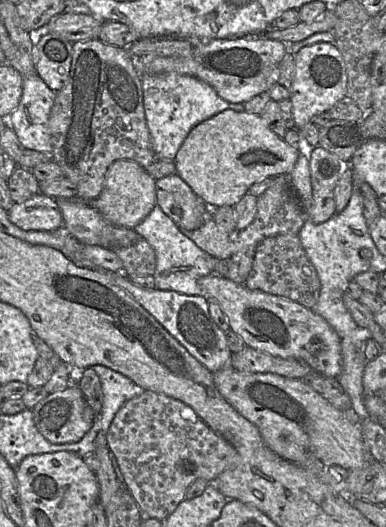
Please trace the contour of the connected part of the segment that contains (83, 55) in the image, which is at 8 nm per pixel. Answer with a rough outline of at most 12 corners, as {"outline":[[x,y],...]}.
{"outline":[[73,42],[48,125],[52,161],[94,201],[108,168],[154,152],[125,48]]}

